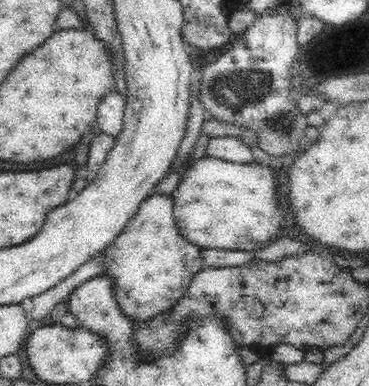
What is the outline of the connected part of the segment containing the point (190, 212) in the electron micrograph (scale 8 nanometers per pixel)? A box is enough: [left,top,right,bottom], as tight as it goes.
[170,157,285,252]

